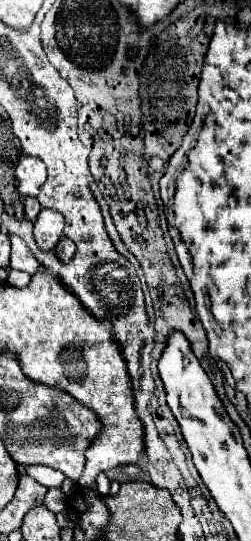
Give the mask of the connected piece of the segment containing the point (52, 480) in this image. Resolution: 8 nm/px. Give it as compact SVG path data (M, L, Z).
M17 463L17 471L19 471L21 475L33 477L35 481L39 481L41 485L47 488L60 488L66 478L59 470L43 467L43 465L19 465L19 463Z

